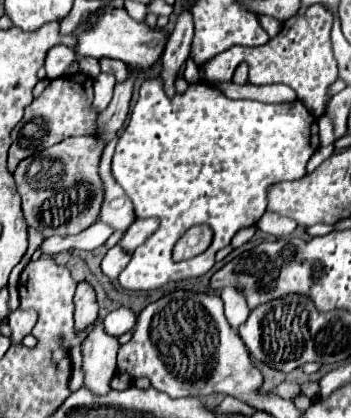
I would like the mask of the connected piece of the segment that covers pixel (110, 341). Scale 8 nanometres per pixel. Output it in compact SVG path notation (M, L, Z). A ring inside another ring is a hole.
M97 324L93 332L83 340L81 352L83 352L83 388L91 390L97 396L109 394L111 380L117 374L115 358L119 350L119 340L115 336L105 334L103 326Z

